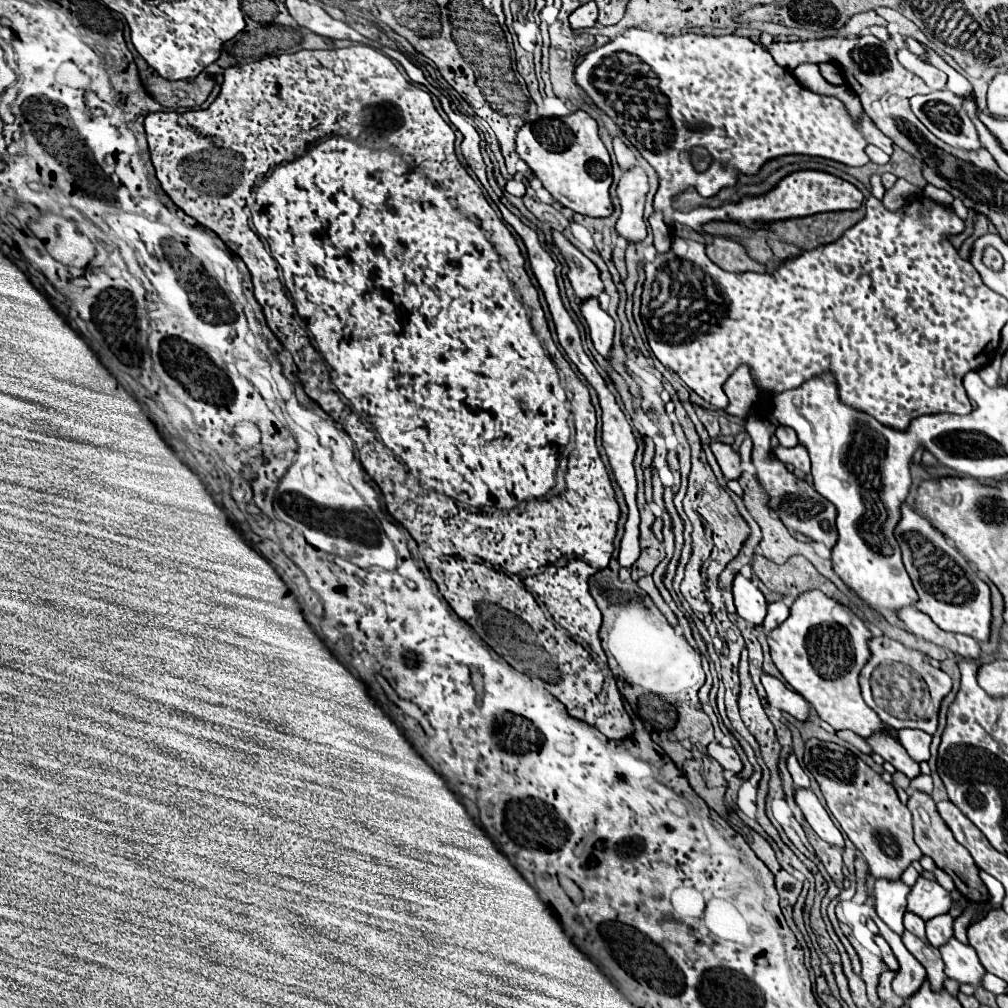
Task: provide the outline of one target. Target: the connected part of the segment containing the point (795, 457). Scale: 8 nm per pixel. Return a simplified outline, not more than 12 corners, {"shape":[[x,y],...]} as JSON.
{"shape":[[779,448],[773,454],[781,462],[793,464],[797,470],[809,474],[811,462],[807,450]]}

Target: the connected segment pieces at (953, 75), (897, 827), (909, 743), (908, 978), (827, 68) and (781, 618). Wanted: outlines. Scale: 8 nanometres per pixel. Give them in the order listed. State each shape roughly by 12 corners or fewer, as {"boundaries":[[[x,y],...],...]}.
{"boundaries":[[[949,64],[939,66],[947,76],[947,90],[959,98],[971,98],[973,88]],[[805,742],[805,768],[873,878],[923,854],[909,808],[839,744]],[[899,730],[899,740],[915,762],[929,760],[929,734]],[[873,912],[869,918],[899,960],[893,992],[907,1000],[925,980],[925,968],[891,928]],[[819,64],[829,84],[841,84],[841,72],[833,64]],[[781,600],[771,602],[763,630],[771,632],[789,616]]]}

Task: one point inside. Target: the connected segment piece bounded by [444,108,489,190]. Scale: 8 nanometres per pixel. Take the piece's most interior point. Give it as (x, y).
(470, 146)

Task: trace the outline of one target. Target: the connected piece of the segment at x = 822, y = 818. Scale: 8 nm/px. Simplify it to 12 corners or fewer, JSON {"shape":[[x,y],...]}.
{"shape":[[797,790],[795,802],[815,834],[845,846],[839,828],[811,790]]}

